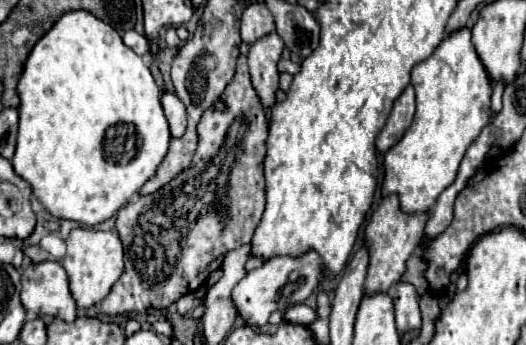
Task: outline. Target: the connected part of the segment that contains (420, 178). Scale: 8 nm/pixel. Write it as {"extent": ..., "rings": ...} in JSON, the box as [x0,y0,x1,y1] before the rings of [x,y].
{"extent":[381,27,493,213],"rings":[[[465,27],[457,33],[451,33],[449,37],[443,39],[443,43],[433,51],[429,59],[423,63],[415,65],[411,71],[411,85],[415,89],[415,99],[417,99],[417,111],[413,117],[411,127],[403,135],[403,139],[391,147],[385,153],[383,159],[383,185],[381,185],[381,195],[397,195],[399,197],[399,207],[403,213],[421,213],[429,211],[437,197],[455,181],[459,163],[467,151],[467,147],[475,141],[475,137],[481,133],[481,129],[491,121],[491,91],[493,85],[485,73],[485,67],[475,53],[475,47],[471,43],[471,31]]]}

